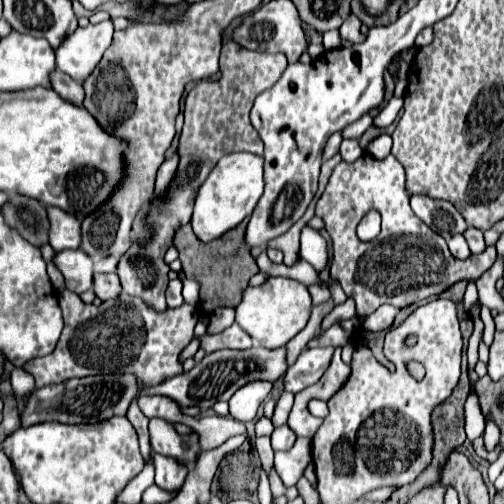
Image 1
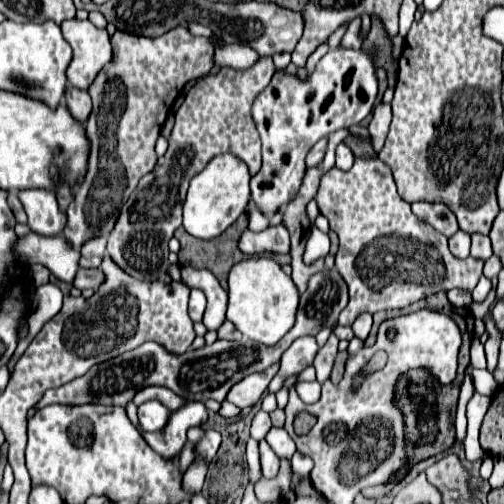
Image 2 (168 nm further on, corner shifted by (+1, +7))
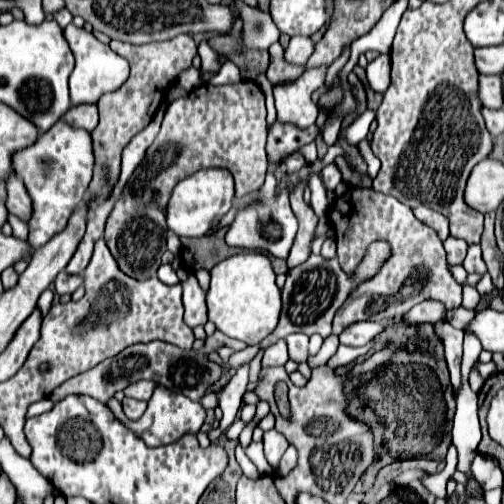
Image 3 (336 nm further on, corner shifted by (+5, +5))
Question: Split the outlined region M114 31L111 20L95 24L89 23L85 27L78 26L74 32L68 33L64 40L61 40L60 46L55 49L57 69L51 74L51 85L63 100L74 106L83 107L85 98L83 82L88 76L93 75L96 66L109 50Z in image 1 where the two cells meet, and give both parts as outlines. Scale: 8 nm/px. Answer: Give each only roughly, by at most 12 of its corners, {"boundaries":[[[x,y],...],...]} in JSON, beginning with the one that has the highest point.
{"boundaries":[[[111,20],[78,26],[55,49],[83,83],[109,50]],[[61,70],[52,72],[51,85],[63,100],[83,107],[83,83]]]}

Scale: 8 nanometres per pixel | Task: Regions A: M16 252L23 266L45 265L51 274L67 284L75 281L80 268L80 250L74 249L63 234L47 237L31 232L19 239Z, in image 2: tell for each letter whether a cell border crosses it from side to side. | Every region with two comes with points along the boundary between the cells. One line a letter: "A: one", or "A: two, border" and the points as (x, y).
A: one

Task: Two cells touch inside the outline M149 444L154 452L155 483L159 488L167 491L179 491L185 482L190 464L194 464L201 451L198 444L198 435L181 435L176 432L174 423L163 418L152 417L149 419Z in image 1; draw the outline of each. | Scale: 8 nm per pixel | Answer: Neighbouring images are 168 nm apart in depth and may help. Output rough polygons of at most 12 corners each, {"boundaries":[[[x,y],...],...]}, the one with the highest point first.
{"boundaries":[[[149,419],[154,453],[187,466],[201,451],[195,432],[180,436],[174,423]],[[154,453],[155,483],[179,491],[189,466]]]}

